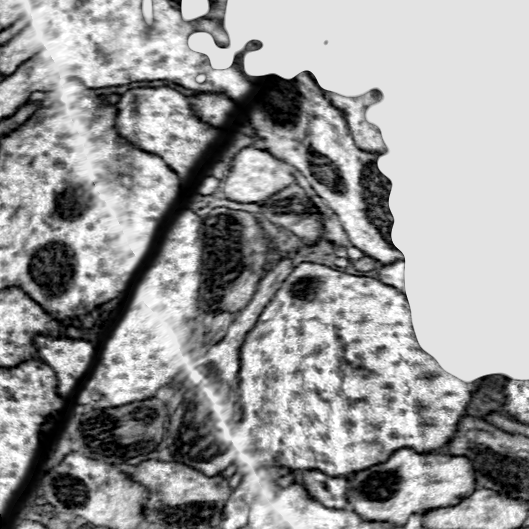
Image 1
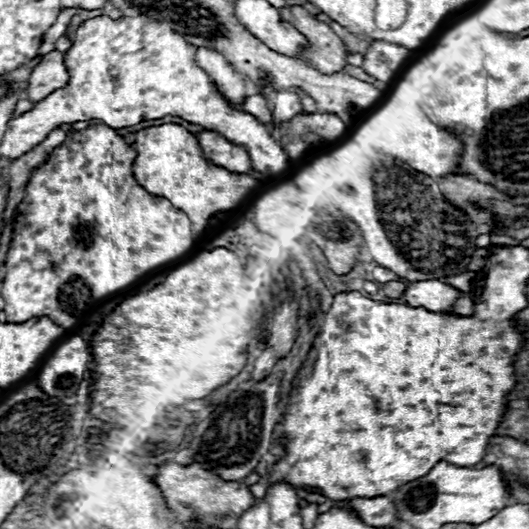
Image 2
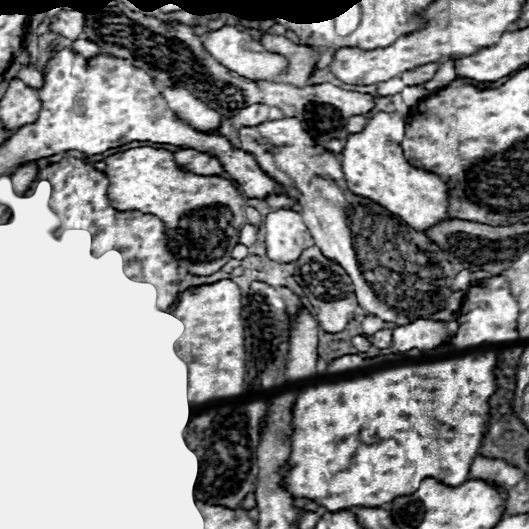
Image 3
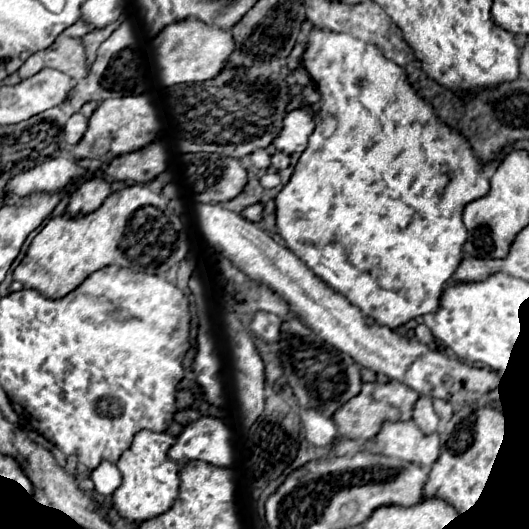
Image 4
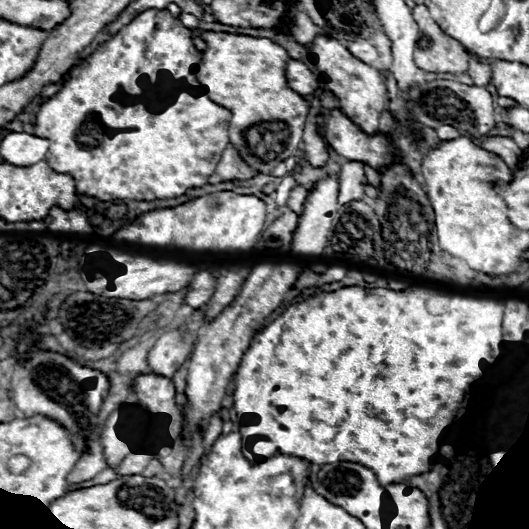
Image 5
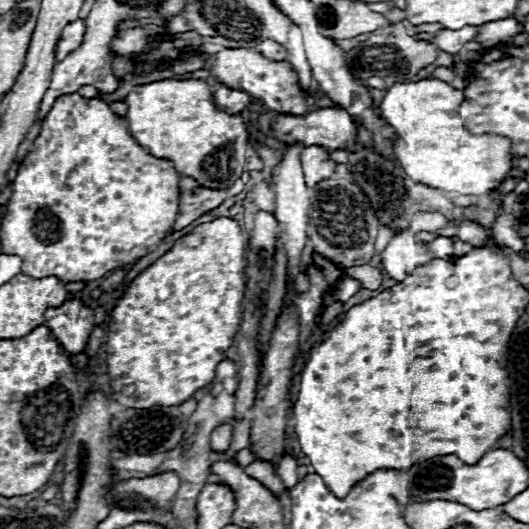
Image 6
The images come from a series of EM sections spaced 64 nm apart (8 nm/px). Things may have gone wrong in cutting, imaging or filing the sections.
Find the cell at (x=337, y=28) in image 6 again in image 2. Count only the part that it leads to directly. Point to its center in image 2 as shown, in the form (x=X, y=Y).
(x=328, y=52)

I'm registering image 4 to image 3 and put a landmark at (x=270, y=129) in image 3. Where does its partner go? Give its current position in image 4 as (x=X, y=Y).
(x=100, y=124)

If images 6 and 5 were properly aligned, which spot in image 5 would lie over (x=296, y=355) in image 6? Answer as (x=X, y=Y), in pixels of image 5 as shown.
(x=270, y=306)

